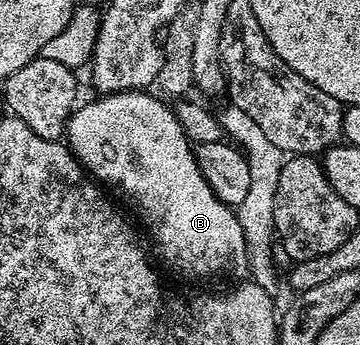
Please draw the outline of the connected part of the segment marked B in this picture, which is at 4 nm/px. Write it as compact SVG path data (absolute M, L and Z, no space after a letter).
M148 90L114 92L101 95L96 98L100 100L92 100L89 104L81 103L68 119L68 147L101 185L113 184L114 187L121 188L140 207L161 258L174 271L181 272L184 276L216 276L231 268L243 269L248 262L248 251L235 211L221 202L214 190L210 190L206 178L202 178L194 145L186 138L182 126L178 126L175 111L169 105L167 108L159 95L156 97L152 94Z

